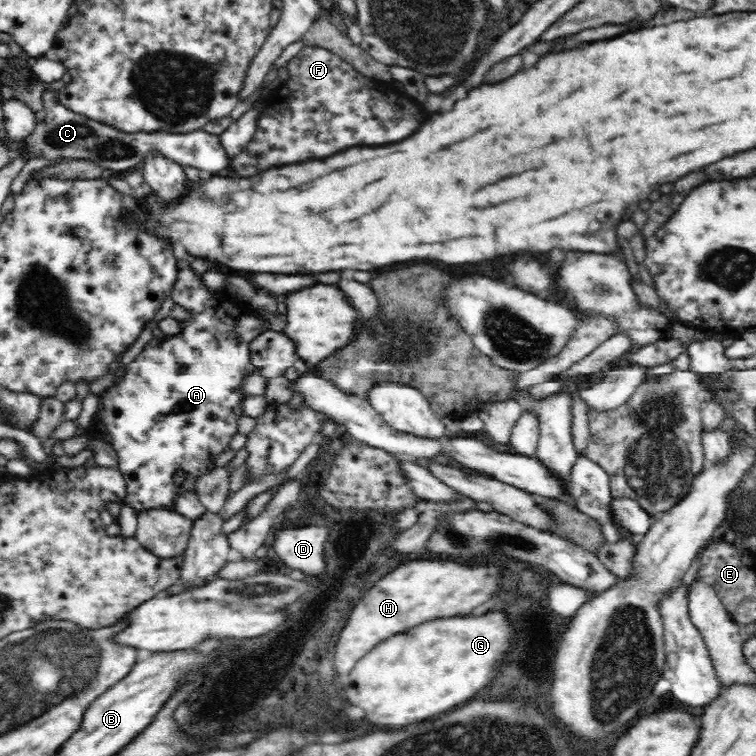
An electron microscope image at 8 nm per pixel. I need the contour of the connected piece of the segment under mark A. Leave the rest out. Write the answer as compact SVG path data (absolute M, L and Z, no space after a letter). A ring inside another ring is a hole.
M184 256L184 258L178 258L178 274L177 282L173 284L173 290L170 293L170 297L176 303L182 306L188 315L186 320L180 321L180 328L178 334L165 335L159 339L153 337L143 348L142 352L129 364L125 364L123 367L123 375L114 380L113 385L105 388L98 397L97 412L95 413L92 421L97 418L104 428L105 435L108 436L109 443L112 445L114 452L118 454L118 461L115 468L118 469L124 477L127 494L125 496L125 505L129 506L137 515L146 512L146 510L169 510L174 512L176 508L176 498L180 498L186 494L186 492L196 493L196 486L198 482L210 474L214 470L214 459L216 456L220 456L222 453L226 453L230 446L230 442L234 440L234 436L238 434L238 420L244 416L244 409L242 409L242 402L247 397L244 391L244 380L248 376L252 376L254 372L257 372L256 365L252 363L250 358L250 342L254 342L258 336L268 332L270 329L270 323L266 319L266 314L262 314L261 310L242 310L240 306L248 308L248 305L243 305L238 302L238 309L242 311L243 317L216 318L216 308L220 308L220 300L224 300L224 296L216 296L208 286L204 286L204 280L202 276L194 274L192 272L192 266L190 266L190 256ZM176 470L184 470L186 474L186 481L182 486L178 487L172 481L172 474Z

